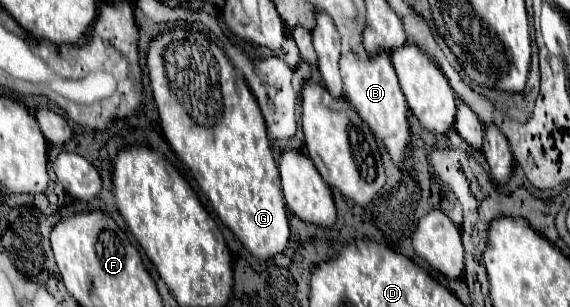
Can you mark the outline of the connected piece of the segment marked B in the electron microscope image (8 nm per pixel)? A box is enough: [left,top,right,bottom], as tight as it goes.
[340,53,410,165]

